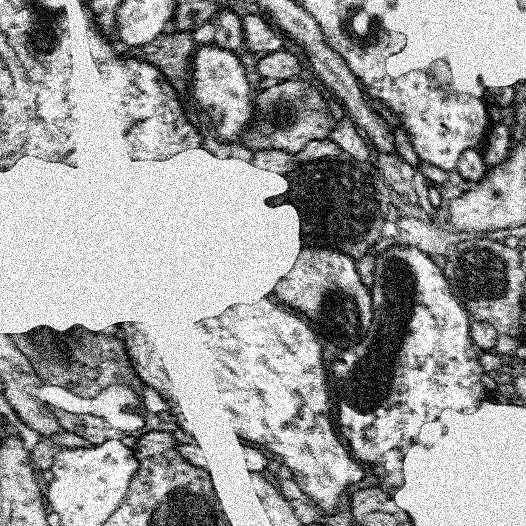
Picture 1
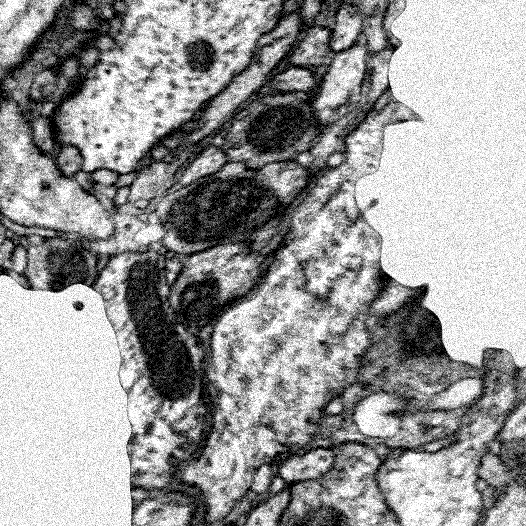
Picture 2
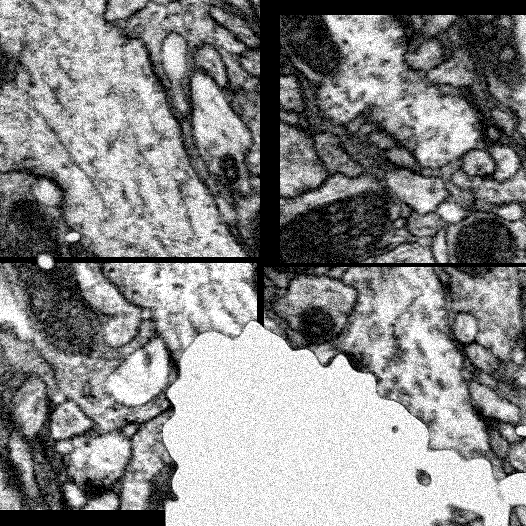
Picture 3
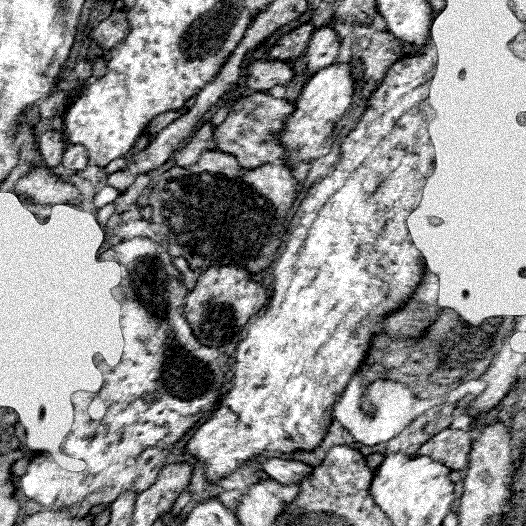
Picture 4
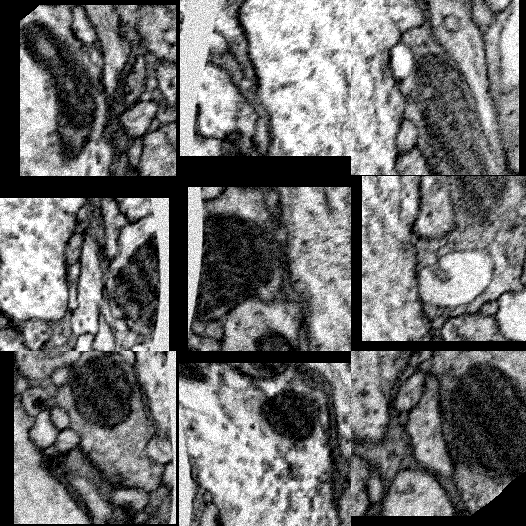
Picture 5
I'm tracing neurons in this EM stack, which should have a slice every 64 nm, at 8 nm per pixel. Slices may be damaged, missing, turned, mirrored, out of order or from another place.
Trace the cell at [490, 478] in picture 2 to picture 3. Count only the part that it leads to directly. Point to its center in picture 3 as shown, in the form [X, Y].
[66, 421]

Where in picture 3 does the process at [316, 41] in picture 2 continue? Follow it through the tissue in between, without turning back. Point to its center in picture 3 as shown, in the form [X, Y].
[238, 27]

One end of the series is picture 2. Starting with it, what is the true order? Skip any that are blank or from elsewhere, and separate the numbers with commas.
2, 1, 4, 5, 3

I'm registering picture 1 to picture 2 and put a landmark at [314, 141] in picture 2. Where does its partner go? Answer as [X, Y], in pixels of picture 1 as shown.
[236, 139]

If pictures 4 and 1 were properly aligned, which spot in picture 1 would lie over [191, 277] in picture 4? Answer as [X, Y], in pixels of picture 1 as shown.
[362, 269]

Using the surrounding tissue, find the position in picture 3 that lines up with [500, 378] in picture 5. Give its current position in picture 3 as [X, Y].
[158, 496]

